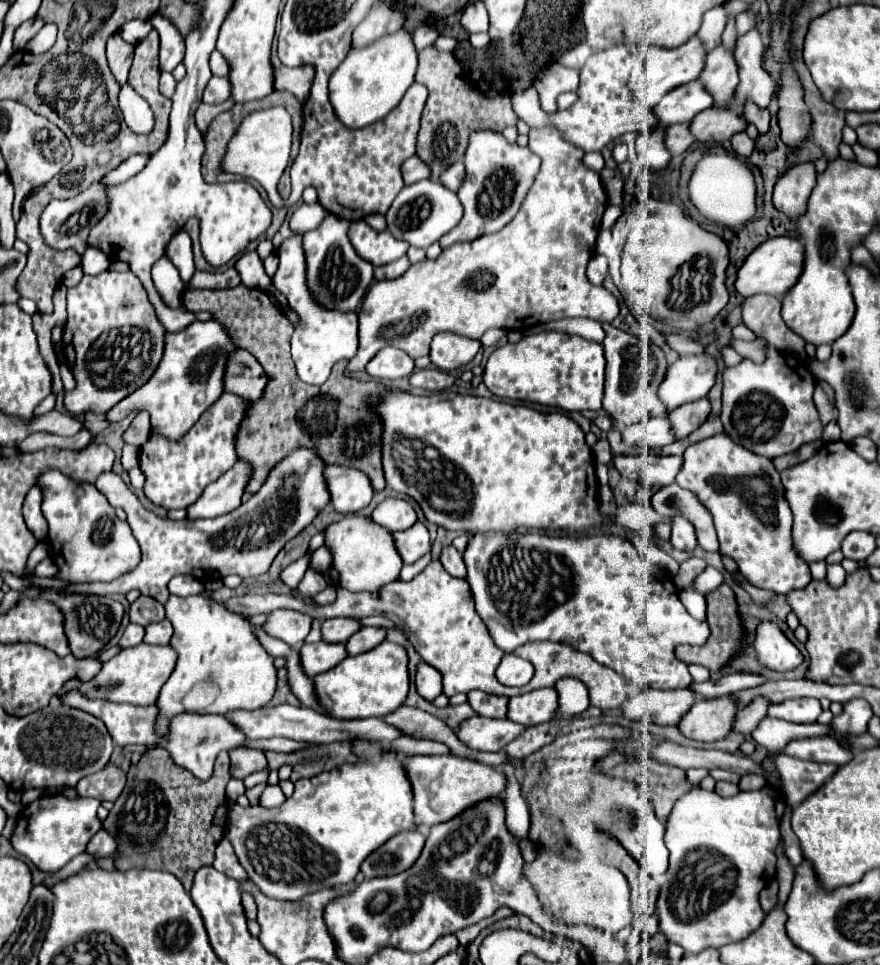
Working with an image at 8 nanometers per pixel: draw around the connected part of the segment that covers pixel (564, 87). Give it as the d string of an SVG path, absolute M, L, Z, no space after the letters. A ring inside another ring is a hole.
M555 62L543 68L535 80L535 90L539 92L541 106L547 108L547 112L555 112L557 104L555 98L563 92L575 92L579 86L579 72L565 68L563 64Z

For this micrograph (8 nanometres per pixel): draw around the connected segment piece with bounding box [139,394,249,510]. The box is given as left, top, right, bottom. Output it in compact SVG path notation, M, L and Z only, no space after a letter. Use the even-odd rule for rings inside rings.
M223 394L199 420L197 424L175 444L151 436L143 448L141 448L141 470L145 474L145 494L147 498L163 508L187 508L193 504L203 488L211 482L215 482L221 474L225 474L235 462L237 454L233 450L233 440L239 428L239 422L243 420L245 406L249 402L235 396L235 394Z

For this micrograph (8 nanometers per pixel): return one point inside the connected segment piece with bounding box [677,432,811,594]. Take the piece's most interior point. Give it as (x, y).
(743, 492)

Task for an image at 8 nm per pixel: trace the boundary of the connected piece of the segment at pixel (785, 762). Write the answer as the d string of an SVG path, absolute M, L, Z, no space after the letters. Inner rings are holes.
M777 754L773 762L783 782L785 802L793 808L803 802L811 792L815 792L837 770L835 764L799 760L787 754Z

